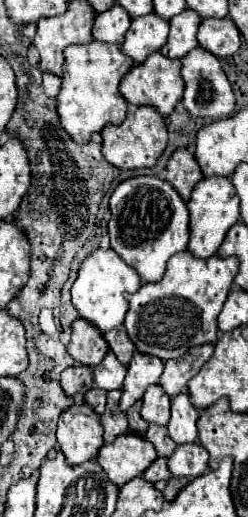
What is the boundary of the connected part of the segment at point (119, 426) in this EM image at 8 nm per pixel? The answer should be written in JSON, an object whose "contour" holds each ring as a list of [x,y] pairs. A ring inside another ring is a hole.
{"contour":[[[113,390],[107,394],[107,410],[101,416],[105,442],[113,442],[117,436],[121,436],[129,430],[127,416],[119,410],[119,398],[121,398],[121,390]]]}

